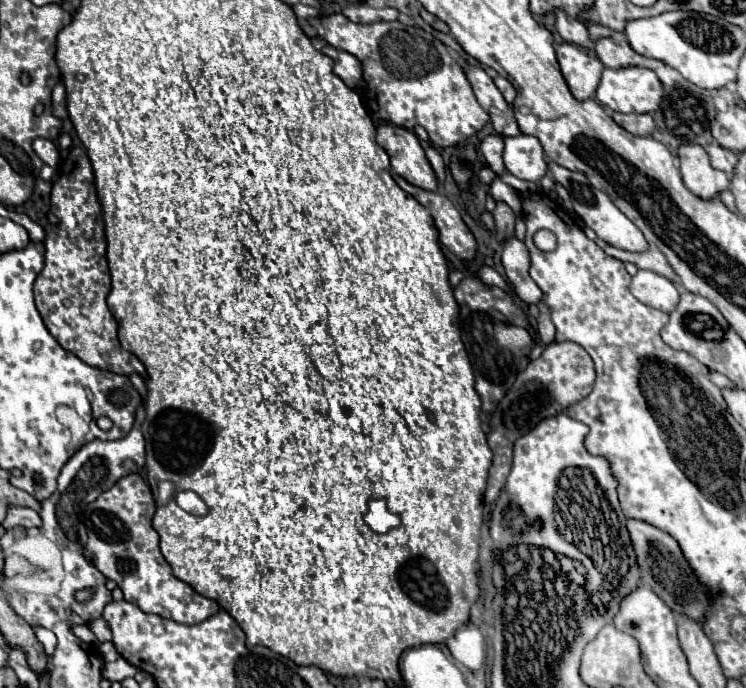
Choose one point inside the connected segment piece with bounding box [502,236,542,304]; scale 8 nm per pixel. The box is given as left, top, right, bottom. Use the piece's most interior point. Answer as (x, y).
(515, 259)

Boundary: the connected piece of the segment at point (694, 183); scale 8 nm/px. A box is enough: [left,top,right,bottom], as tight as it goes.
[678,144,730,198]

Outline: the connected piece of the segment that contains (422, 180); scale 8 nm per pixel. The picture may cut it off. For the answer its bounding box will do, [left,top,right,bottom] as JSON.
[376,124,438,190]

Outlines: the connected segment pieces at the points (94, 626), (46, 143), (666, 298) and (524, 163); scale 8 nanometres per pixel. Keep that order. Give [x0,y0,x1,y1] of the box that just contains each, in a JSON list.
[[90,618,112,642],[34,138,60,168],[630,270,678,312],[502,134,548,182]]

